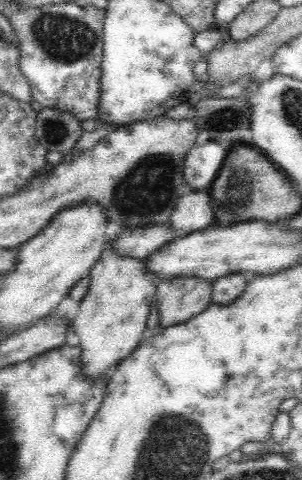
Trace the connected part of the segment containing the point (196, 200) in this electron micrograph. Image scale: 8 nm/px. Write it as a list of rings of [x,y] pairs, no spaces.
[[[188,191],[177,200],[170,216],[170,227],[176,237],[183,237],[207,227],[215,217],[210,193]]]

